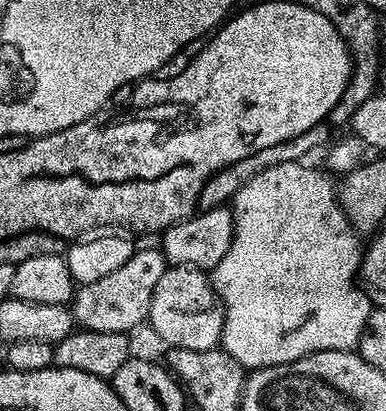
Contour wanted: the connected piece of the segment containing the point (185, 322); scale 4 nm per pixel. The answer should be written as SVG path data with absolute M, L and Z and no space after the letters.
M168 265L158 287L154 287L154 299L150 299L147 324L173 349L206 351L220 345L224 326L224 305L212 290L212 278L203 269L189 265Z

